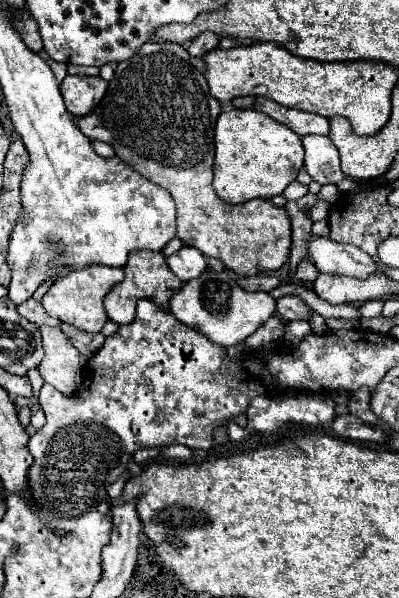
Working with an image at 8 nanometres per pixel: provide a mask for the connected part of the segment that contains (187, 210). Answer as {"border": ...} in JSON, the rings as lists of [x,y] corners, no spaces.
{"border":[[[147,42],[143,44],[137,54],[129,60],[123,60],[117,64],[115,68],[115,78],[111,80],[109,84],[109,90],[105,94],[105,98],[101,100],[101,104],[87,116],[79,118],[77,120],[77,126],[79,130],[89,136],[91,140],[101,140],[101,142],[107,142],[109,146],[113,146],[115,154],[125,162],[129,164],[131,168],[135,168],[141,176],[145,176],[147,180],[151,180],[153,184],[165,188],[171,192],[175,204],[177,204],[177,236],[181,238],[181,242],[185,244],[191,244],[195,248],[199,248],[205,256],[211,256],[211,258],[217,258],[225,264],[225,268],[233,270],[235,274],[239,276],[255,276],[259,272],[273,272],[273,270],[279,270],[287,260],[289,260],[289,252],[291,252],[291,220],[289,220],[289,214],[285,212],[285,208],[279,208],[275,206],[271,200],[263,200],[263,198],[255,198],[255,200],[249,200],[247,204],[241,204],[241,206],[233,206],[233,204],[227,204],[223,202],[221,198],[215,196],[215,190],[213,190],[213,163],[215,154],[215,142],[214,142],[214,130],[215,122],[217,122],[217,116],[221,112],[221,102],[217,98],[211,96],[209,92],[209,86],[207,86],[207,80],[205,76],[191,64],[191,58],[189,58],[189,52],[179,46],[179,44],[173,44],[173,42]]]}

